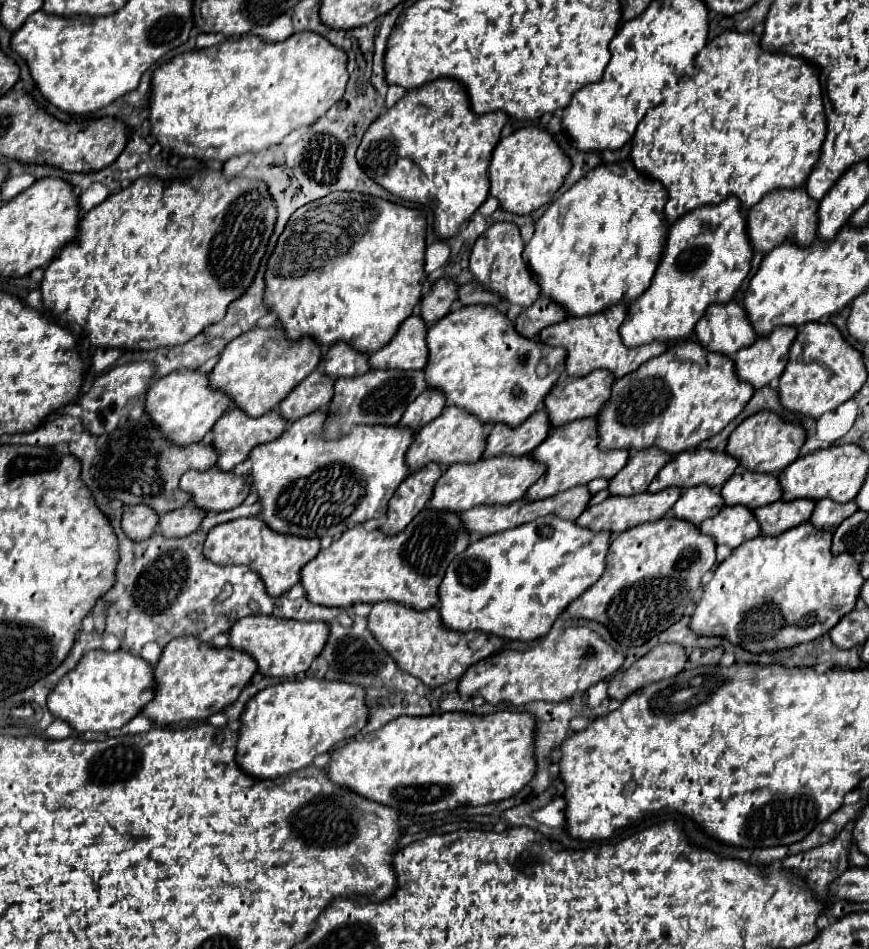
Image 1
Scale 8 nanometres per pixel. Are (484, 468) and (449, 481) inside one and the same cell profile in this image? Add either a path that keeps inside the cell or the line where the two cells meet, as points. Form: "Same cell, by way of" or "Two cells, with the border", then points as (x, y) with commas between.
Same cell, by way of (468, 481)

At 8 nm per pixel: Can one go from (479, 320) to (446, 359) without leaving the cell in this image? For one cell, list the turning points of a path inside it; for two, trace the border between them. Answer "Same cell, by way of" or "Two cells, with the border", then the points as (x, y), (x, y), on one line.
Same cell, by way of (462, 355)

